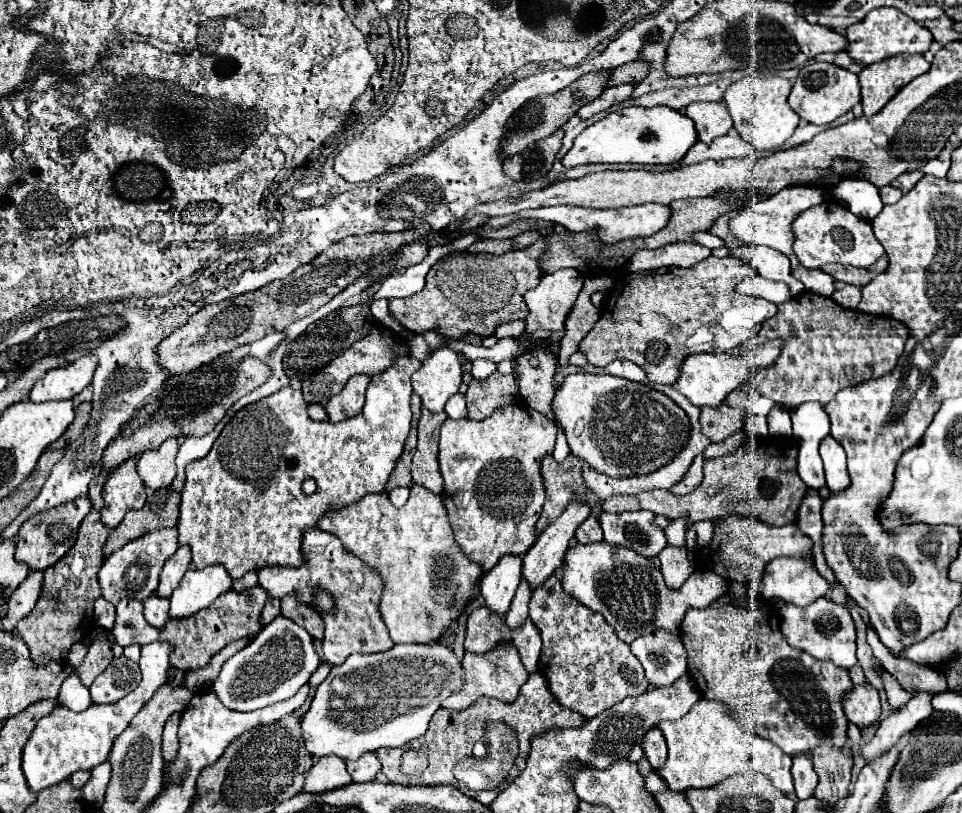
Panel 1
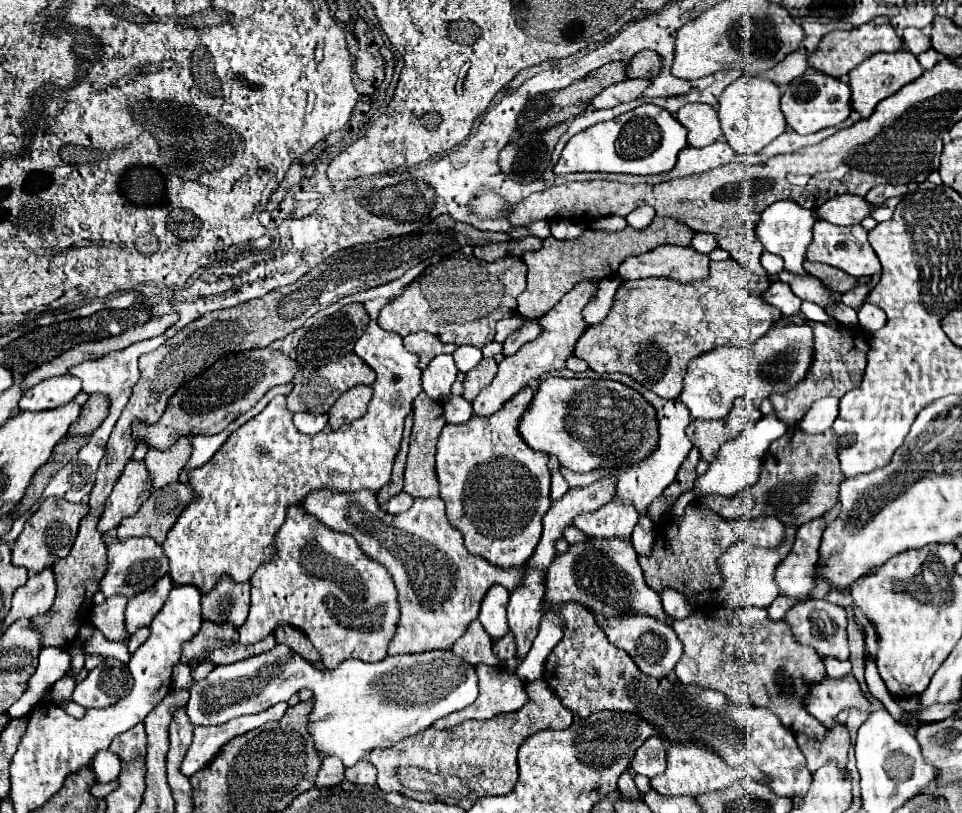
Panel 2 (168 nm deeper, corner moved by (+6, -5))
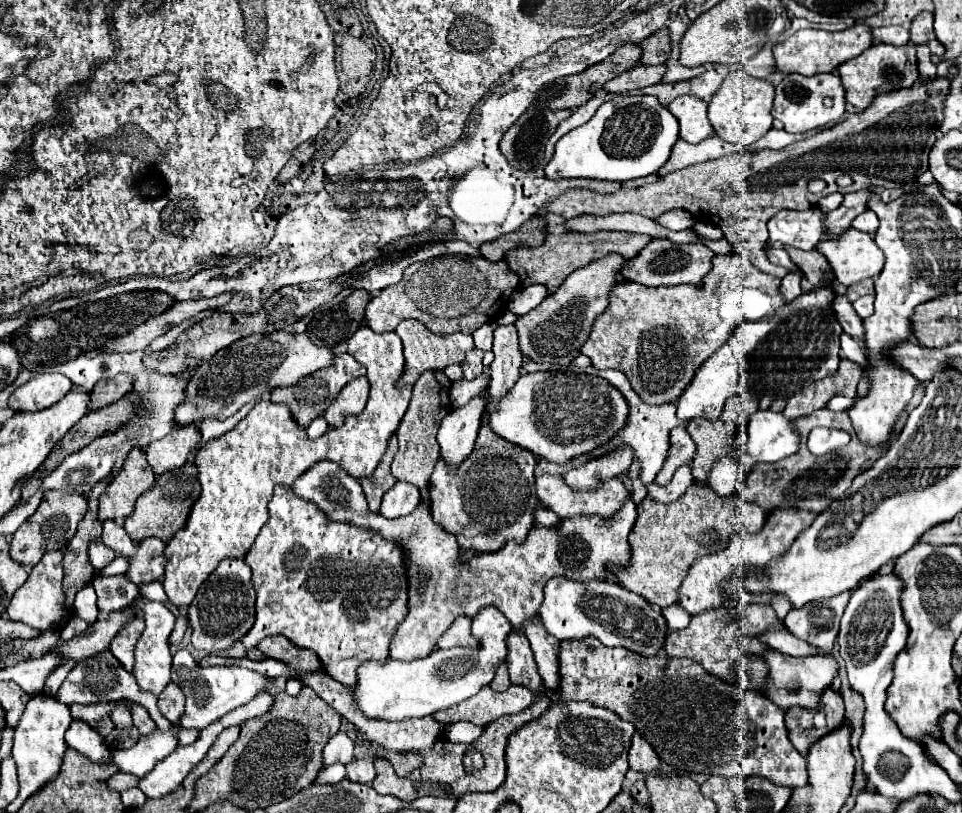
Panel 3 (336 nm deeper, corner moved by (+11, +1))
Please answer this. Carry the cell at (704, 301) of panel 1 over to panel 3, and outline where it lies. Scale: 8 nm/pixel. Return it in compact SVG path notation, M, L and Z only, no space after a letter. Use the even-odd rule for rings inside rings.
M740 253L714 255L712 271L700 285L676 285L676 287L642 287L638 283L622 281L610 293L610 307L594 321L594 329L582 347L582 353L590 357L596 369L620 369L632 383L632 389L644 403L662 405L676 401L690 385L698 367L732 335L740 321L760 321L772 315L784 301L778 293L780 279L758 271Z

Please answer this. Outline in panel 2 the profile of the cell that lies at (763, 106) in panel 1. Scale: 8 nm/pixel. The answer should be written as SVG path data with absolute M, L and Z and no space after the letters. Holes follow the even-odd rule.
M741 75L721 93L719 111L717 111L721 129L727 143L739 155L759 153L773 139L785 133L787 121L783 119L783 113L779 109L779 99L781 99L781 91L773 81L763 79L763 77L747 77L747 75Z

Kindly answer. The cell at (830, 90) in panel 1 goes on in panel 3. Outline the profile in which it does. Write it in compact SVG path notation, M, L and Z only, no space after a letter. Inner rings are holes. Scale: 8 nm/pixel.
M822 73L814 77L804 75L784 75L782 83L776 87L776 99L772 115L778 119L788 133L806 133L828 123L836 123L846 111L844 101L844 85L838 73Z

